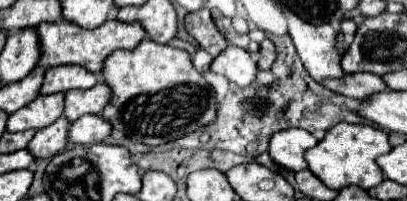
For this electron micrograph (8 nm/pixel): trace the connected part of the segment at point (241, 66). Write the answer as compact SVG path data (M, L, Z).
M226 47L214 61L210 71L228 77L236 85L244 87L250 85L258 73L258 65L246 49L240 47Z

